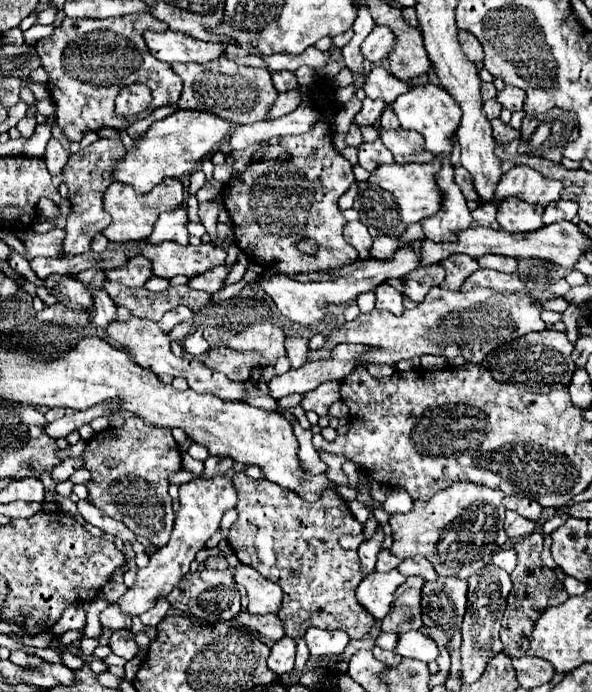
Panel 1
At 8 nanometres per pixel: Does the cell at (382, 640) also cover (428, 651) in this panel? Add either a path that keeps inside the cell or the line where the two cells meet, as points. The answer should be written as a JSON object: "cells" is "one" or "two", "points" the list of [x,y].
{"cells":"two","points":[[394,651],[397,648],[399,636]]}

